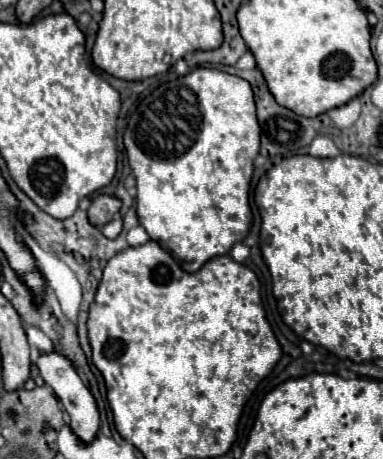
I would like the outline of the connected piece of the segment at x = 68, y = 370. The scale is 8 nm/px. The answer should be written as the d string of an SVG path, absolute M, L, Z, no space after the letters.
M53 349L53 351L49 351L49 353L41 353L41 355L37 357L35 365L39 367L41 377L45 379L45 383L47 383L49 387L53 387L55 395L59 397L59 401L61 401L63 407L65 407L65 411L69 413L69 417L71 417L71 423L69 423L69 425L71 425L73 433L75 433L83 443L93 441L95 435L97 435L97 431L99 431L99 409L97 409L97 403L95 403L93 393L89 391L89 387L87 387L87 385L83 383L83 379L79 377L79 373L77 373L75 365L71 363L71 359Z

